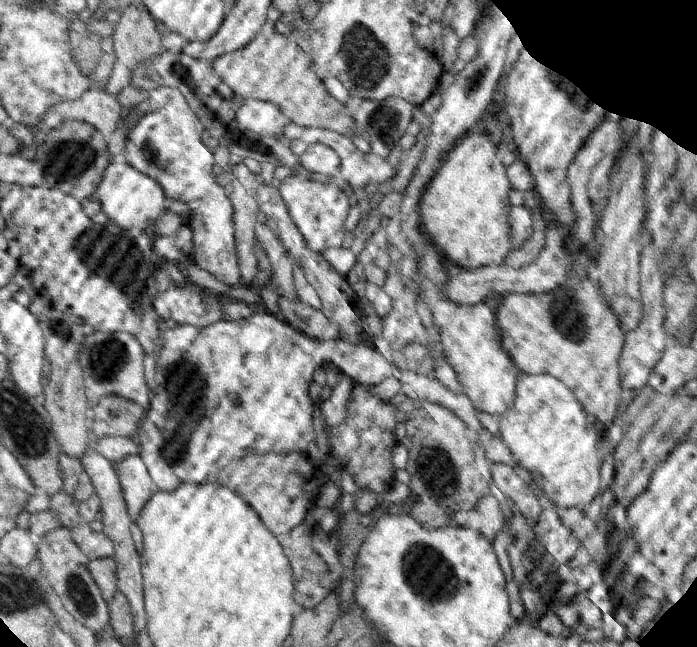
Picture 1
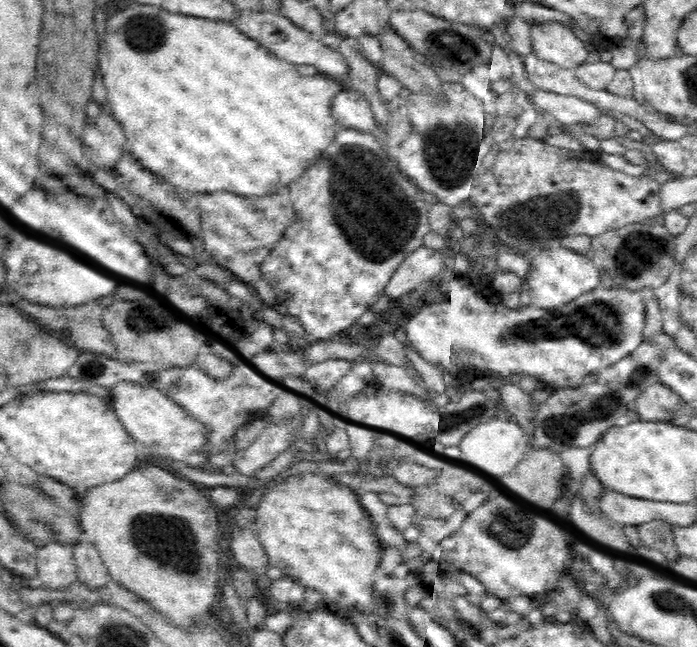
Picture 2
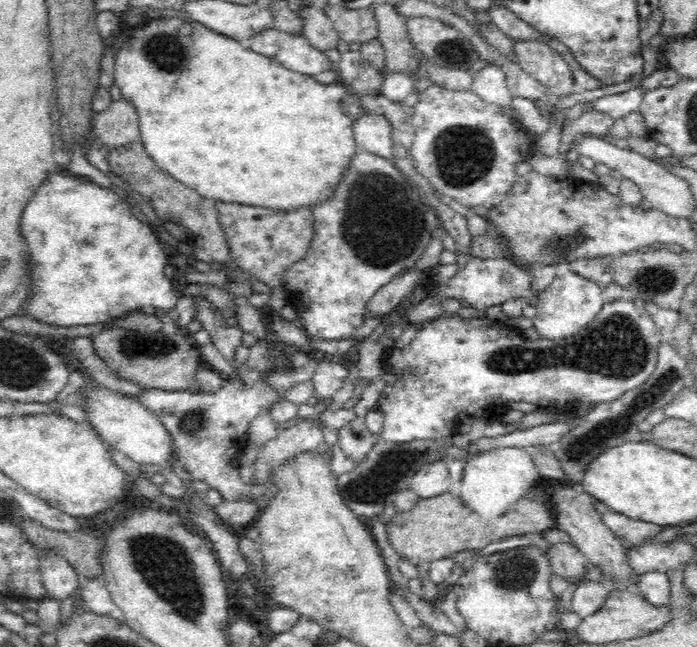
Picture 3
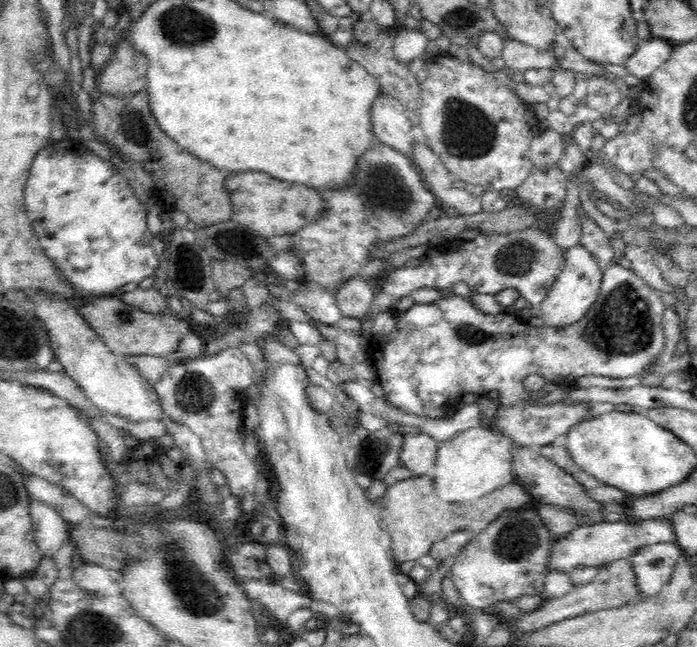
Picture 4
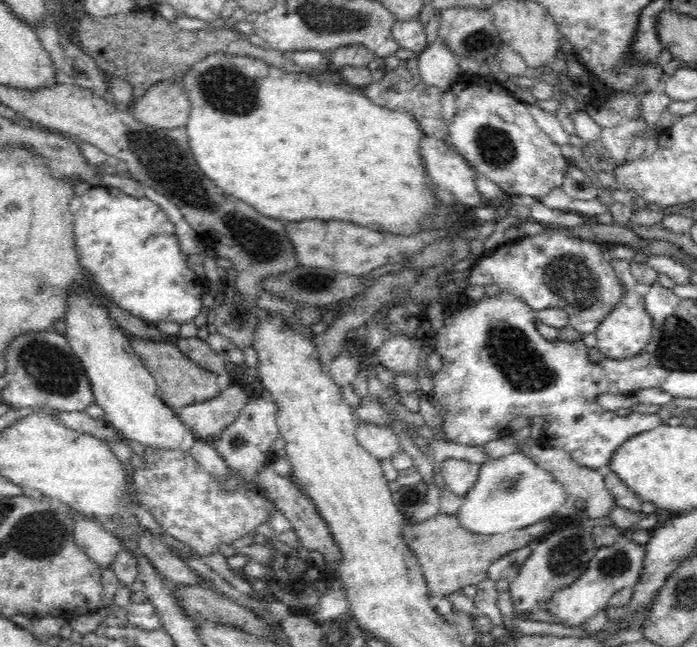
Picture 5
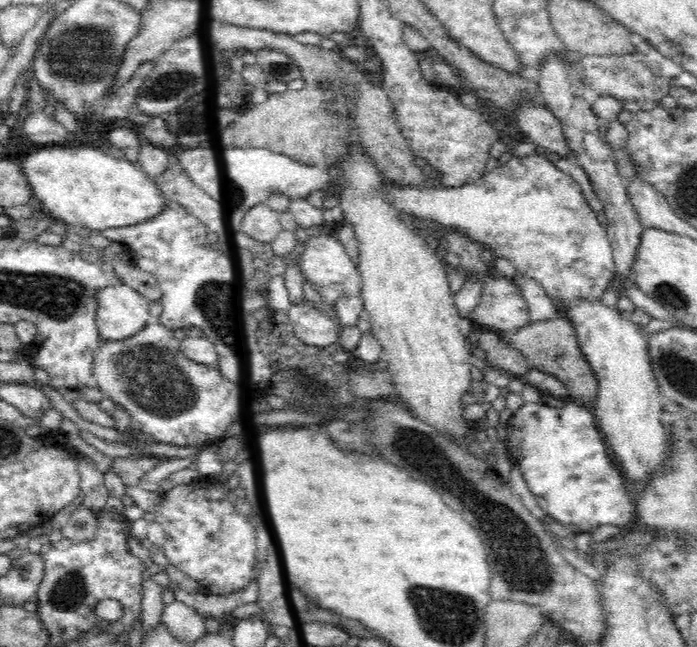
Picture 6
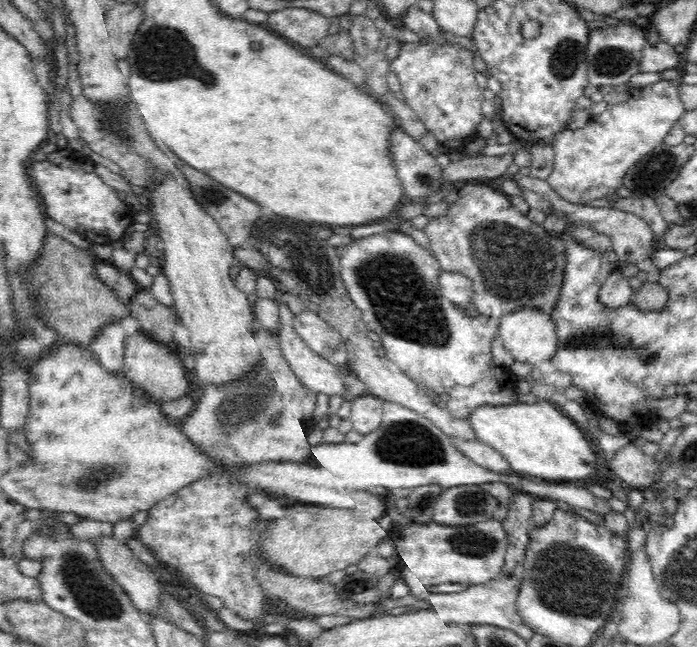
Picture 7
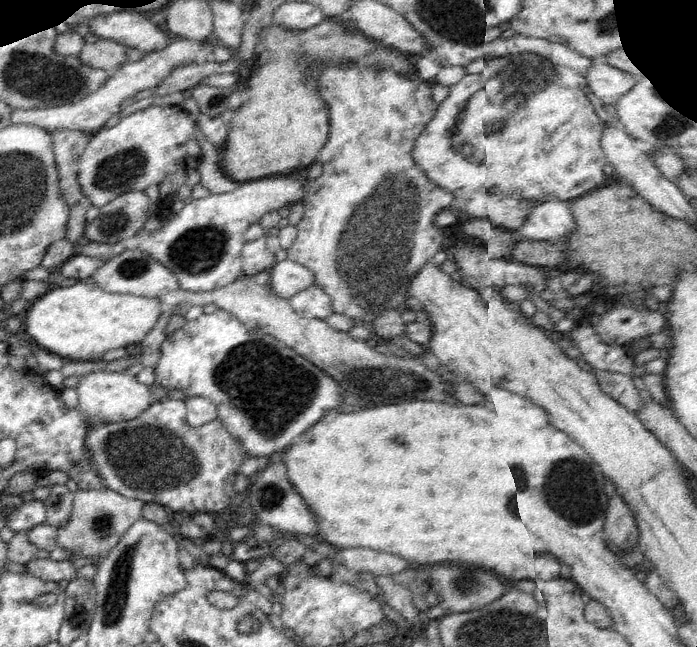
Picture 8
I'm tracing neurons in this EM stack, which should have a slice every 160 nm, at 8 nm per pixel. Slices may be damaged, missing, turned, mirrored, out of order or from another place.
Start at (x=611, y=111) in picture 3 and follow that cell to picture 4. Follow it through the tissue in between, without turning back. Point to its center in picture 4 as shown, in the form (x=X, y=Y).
(x=649, y=57)

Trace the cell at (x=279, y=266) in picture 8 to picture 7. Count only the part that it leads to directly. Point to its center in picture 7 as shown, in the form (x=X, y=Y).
(x=316, y=374)

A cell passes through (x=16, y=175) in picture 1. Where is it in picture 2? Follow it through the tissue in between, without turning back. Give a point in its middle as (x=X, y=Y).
(x=674, y=195)

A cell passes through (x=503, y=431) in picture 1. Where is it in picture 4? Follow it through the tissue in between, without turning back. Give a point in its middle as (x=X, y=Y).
(x=43, y=434)

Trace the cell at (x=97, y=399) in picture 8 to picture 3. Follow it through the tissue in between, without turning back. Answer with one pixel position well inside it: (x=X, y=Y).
(x=570, y=303)

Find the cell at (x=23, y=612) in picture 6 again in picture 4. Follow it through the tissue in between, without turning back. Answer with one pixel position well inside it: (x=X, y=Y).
(x=667, y=19)

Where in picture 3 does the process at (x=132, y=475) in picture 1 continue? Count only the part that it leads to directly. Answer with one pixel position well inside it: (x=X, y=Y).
(x=372, y=132)

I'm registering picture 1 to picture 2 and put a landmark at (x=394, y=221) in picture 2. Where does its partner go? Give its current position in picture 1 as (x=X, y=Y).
(x=182, y=362)

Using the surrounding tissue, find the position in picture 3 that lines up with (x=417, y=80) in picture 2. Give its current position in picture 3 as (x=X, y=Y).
(x=423, y=91)

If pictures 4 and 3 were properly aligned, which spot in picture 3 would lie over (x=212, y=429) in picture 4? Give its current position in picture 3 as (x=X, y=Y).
(x=206, y=454)

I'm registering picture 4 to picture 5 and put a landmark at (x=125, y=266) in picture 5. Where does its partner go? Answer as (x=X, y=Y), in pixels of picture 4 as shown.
(x=78, y=231)

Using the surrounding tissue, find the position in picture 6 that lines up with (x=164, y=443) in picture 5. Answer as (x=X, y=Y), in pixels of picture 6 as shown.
(x=568, y=285)

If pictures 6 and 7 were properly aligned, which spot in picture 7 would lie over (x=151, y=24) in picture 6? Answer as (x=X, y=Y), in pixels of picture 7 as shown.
(x=515, y=599)

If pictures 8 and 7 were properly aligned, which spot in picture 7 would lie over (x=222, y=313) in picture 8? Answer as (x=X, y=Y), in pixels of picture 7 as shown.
(x=408, y=379)

